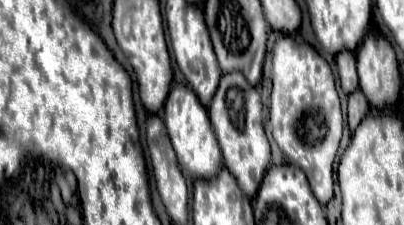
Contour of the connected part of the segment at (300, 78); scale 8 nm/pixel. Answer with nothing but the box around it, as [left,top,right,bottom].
[269,35,344,205]

